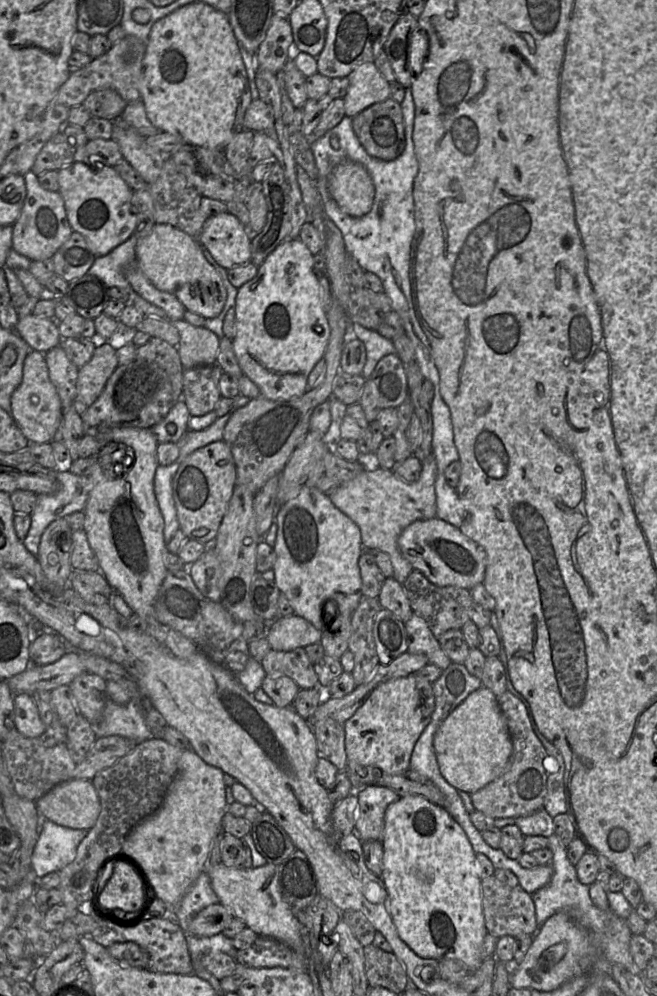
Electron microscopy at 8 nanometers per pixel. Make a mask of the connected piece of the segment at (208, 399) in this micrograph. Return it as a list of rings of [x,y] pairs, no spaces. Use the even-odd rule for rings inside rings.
[[[217,364],[184,370],[182,398],[191,416],[203,416],[215,409],[222,398],[219,388],[222,373]]]

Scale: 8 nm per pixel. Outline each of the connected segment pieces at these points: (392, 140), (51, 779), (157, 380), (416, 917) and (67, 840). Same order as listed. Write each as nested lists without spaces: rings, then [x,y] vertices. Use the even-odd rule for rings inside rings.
[[[388,98],[352,118],[352,127],[365,151],[372,157],[392,161],[406,144],[401,105]]]
[[[17,729],[2,740],[2,754],[15,793],[31,801],[38,800],[56,785],[72,779],[76,767],[64,742],[46,747],[40,743],[39,738],[25,737]]]
[[[136,358],[115,369],[99,397],[82,413],[84,433],[98,436],[117,426],[151,428],[163,420],[173,406],[173,388],[167,373],[155,363]]]
[[[404,796],[385,810],[381,843],[381,879],[399,937],[421,958],[457,960],[472,972],[479,969],[488,931],[476,853],[461,826],[443,807],[422,796]]]
[[[45,820],[32,853],[33,875],[39,880],[46,874],[60,871],[70,864],[76,857],[77,848],[87,831]]]

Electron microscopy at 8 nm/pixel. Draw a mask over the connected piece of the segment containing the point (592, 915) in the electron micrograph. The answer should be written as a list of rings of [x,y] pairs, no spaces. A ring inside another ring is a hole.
[[[554,833],[547,838],[549,842],[548,848],[553,852],[551,862],[553,875],[547,885],[532,894],[538,928],[552,915],[560,911],[565,911],[578,925],[589,932],[591,943],[595,947],[595,959],[600,959],[601,954],[612,965],[621,965],[631,973],[641,974],[636,968],[630,953],[632,933],[628,928],[626,920],[618,917],[611,909],[603,911],[593,904],[590,898],[589,886],[579,881],[575,866],[567,858],[566,847],[562,845]]]

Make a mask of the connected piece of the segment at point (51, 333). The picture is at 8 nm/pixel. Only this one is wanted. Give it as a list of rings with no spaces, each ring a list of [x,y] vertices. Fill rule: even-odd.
[[[33,314],[19,318],[15,332],[36,351],[45,354],[61,344],[58,322]]]

